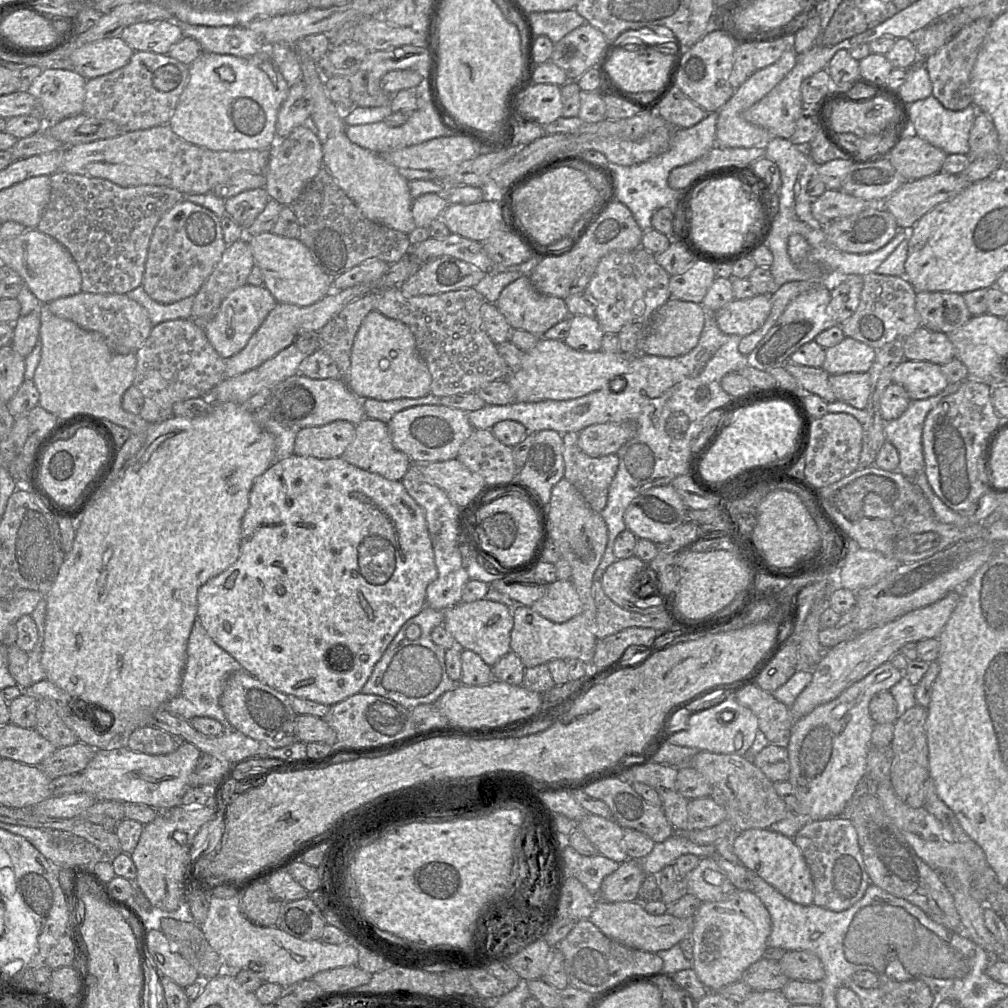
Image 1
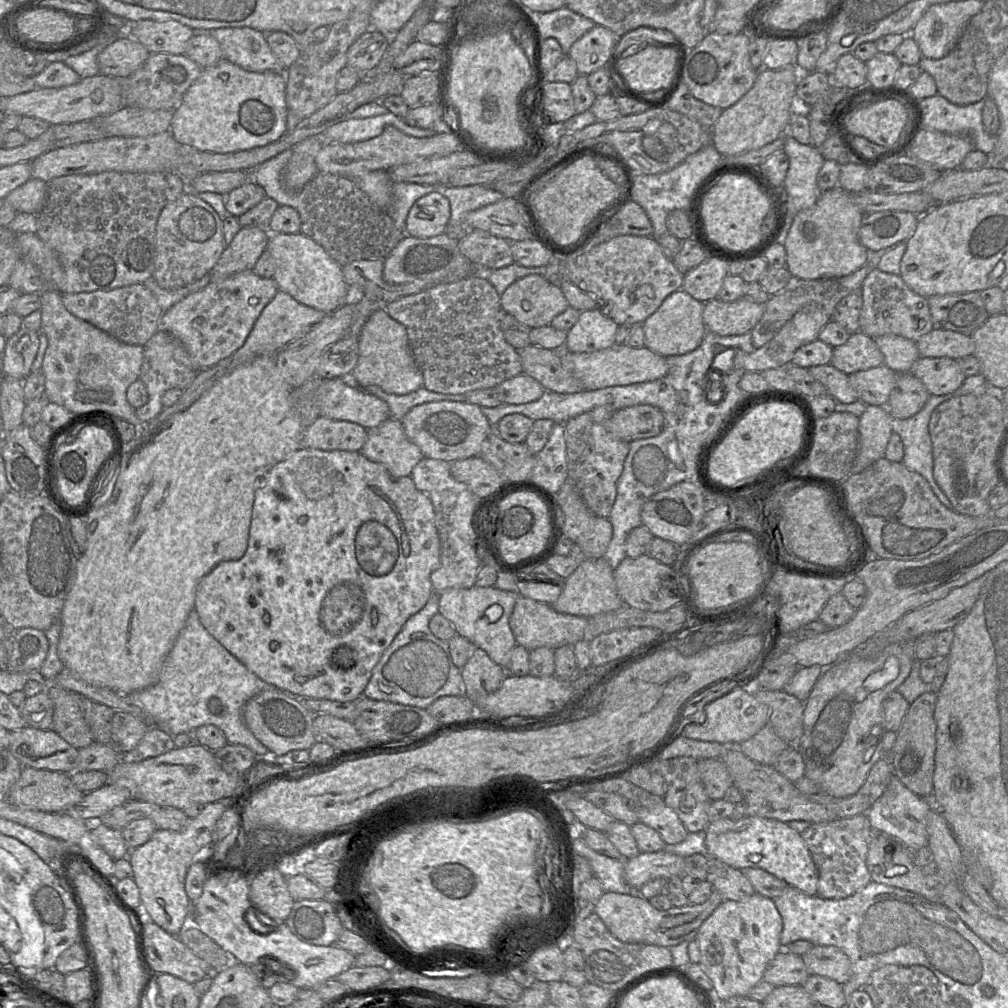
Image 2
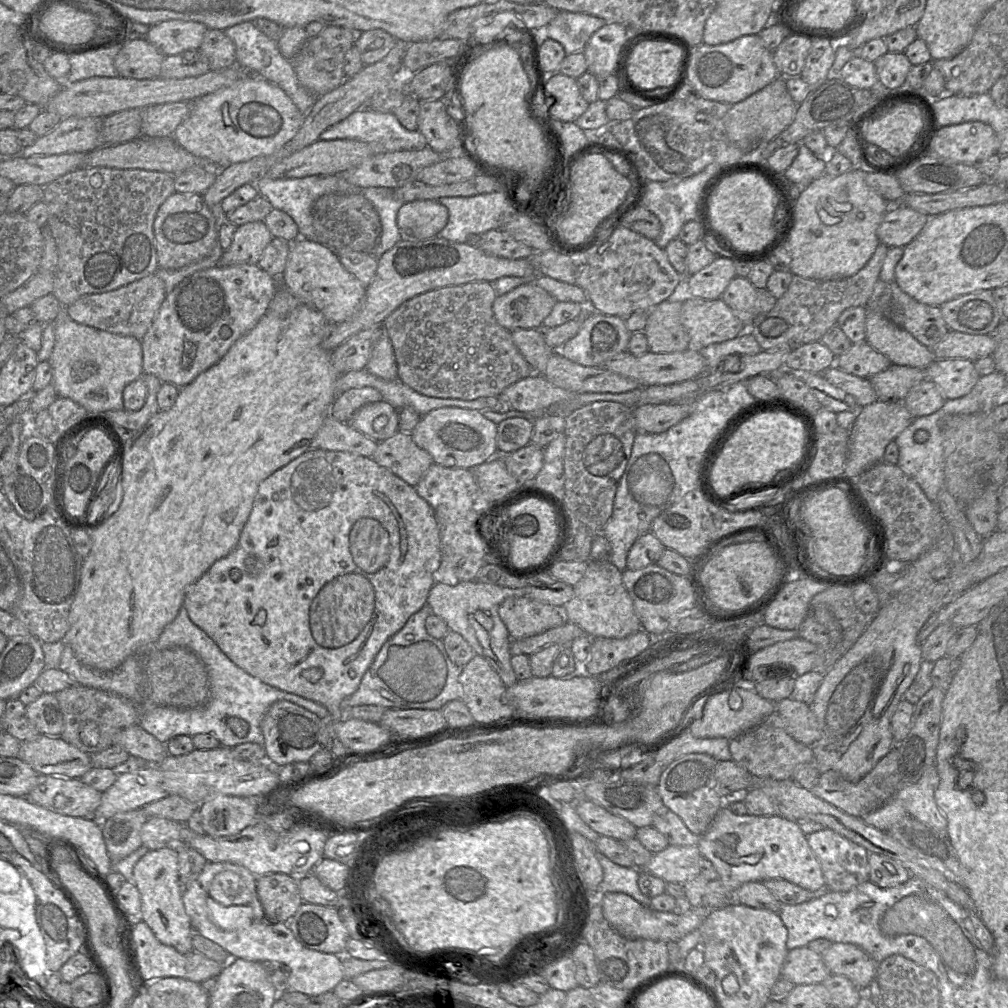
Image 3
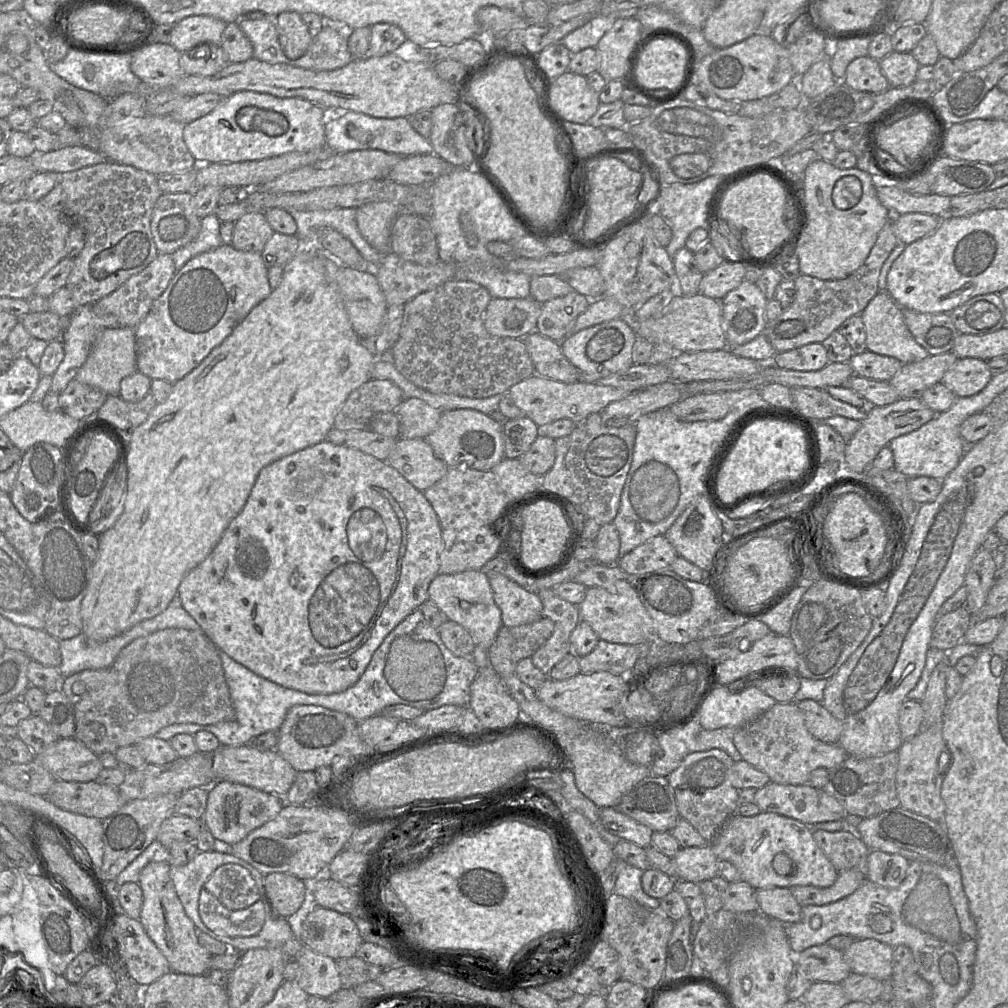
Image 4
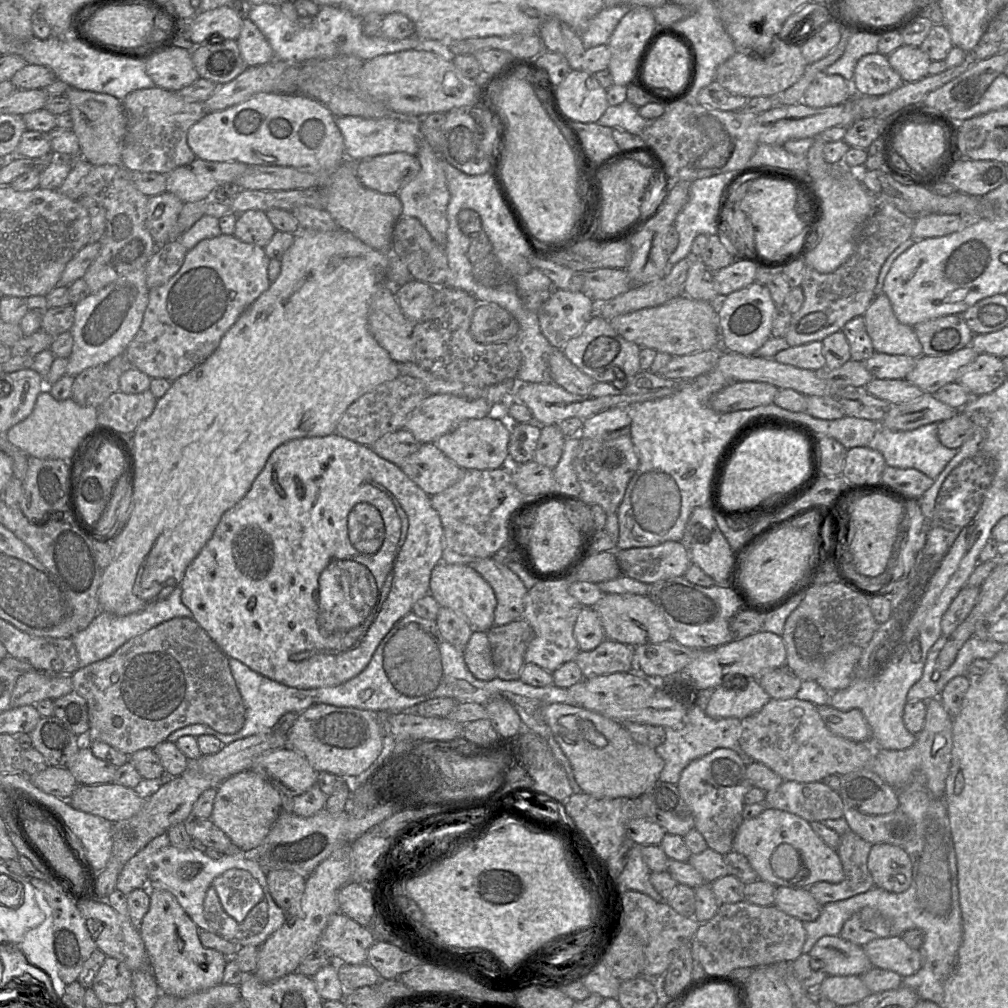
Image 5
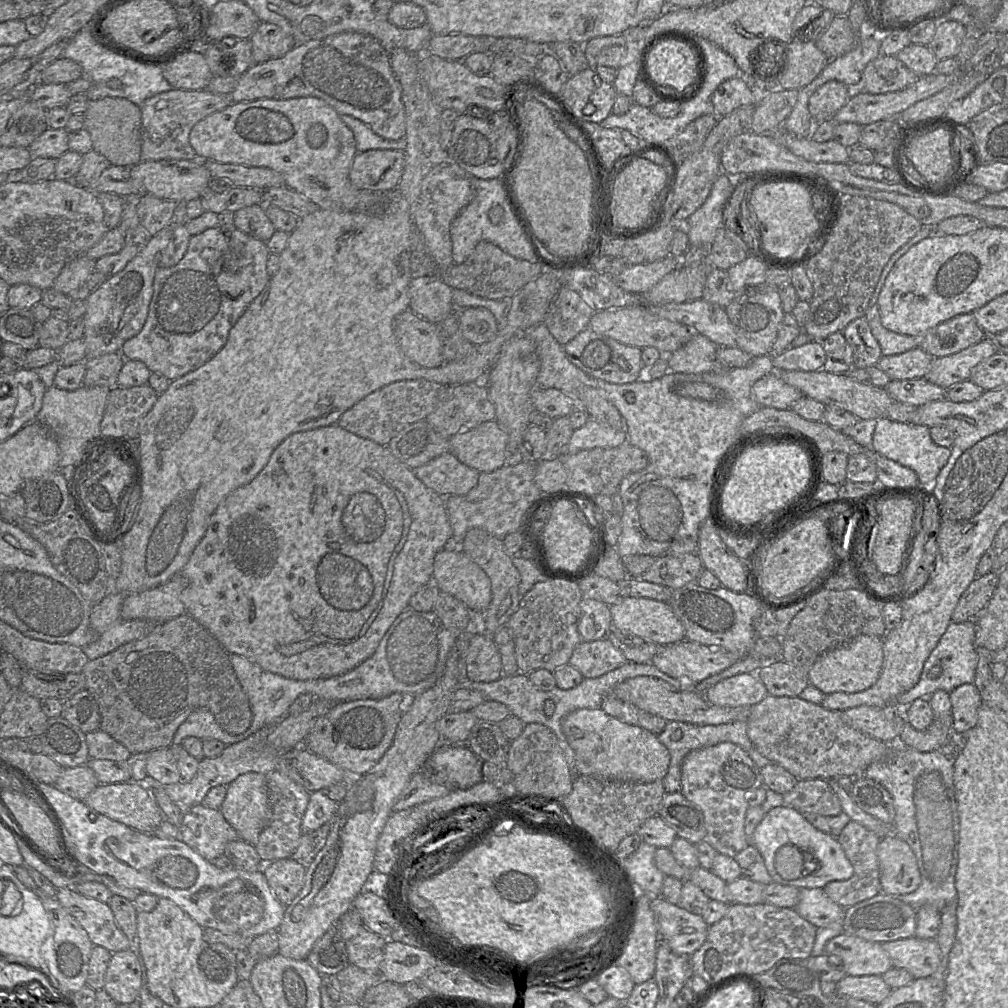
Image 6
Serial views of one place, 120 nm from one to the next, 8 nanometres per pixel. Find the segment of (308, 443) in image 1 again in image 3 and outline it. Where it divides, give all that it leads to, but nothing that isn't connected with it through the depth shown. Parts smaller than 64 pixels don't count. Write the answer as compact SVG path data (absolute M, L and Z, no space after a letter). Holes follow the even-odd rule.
M329 415L310 443L310 449L343 451L371 457L378 442L357 431L349 423L337 421Z

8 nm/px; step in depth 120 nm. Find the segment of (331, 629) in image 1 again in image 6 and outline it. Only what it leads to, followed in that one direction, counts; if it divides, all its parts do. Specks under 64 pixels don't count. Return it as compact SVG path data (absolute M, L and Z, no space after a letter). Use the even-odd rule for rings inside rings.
M336 423L287 436L253 480L230 492L218 504L204 535L180 570L180 600L186 613L214 636L228 653L243 656L264 670L289 679L329 678L352 670L375 653L395 619L408 608L411 597L421 588L433 585L435 555L451 543L452 527L444 498L418 479L387 446L360 437Z

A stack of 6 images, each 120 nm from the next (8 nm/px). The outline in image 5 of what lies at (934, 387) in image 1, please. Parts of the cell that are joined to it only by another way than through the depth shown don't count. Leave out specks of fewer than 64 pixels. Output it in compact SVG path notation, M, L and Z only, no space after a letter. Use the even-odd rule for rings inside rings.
M977 354L974 360L962 366L956 382L972 396L987 394L999 387L1007 378L1002 359L991 354Z

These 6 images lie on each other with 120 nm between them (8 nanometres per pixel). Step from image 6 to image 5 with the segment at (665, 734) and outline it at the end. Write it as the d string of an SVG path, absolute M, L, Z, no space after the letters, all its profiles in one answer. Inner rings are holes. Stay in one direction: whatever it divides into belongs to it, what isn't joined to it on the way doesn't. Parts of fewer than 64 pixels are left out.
M700 706L687 711L685 726L676 730L674 727L664 727L666 732L665 741L655 748L657 754L664 760L664 768L659 780L677 784L682 771L694 760L699 759L716 749L729 748L735 751L746 764L746 766L757 762L748 755L739 743L742 734L741 720L734 717L714 719L709 717Z

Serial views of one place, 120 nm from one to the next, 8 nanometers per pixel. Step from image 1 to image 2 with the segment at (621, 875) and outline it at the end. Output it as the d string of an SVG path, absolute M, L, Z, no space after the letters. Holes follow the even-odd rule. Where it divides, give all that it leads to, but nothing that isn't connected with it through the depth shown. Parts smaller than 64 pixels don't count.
M664 849L653 853L640 852L625 860L624 878L631 886L640 889L647 881L655 878L682 876L684 865L684 858Z

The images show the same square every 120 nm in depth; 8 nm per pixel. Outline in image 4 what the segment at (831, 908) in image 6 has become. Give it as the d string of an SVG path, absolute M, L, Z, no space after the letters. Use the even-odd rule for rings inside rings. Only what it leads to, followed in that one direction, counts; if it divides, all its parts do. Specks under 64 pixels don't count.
M770 887L756 889L759 912L782 923L798 922L802 917L802 906L789 888Z

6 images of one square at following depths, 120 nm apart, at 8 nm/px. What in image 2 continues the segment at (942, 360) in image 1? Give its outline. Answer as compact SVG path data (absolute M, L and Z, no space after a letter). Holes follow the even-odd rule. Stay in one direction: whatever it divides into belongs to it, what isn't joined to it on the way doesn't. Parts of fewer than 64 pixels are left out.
M934 328L916 341L920 357L947 357L960 359L973 355L975 343L971 336L947 330Z

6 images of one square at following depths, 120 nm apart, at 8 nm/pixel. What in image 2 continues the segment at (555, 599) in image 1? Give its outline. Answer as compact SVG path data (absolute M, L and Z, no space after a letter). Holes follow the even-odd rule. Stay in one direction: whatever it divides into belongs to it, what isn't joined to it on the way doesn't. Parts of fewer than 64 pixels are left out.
M585 559L574 572L562 582L559 597L550 606L559 614L591 618L600 613L614 611L621 607L613 578L613 570L603 559Z

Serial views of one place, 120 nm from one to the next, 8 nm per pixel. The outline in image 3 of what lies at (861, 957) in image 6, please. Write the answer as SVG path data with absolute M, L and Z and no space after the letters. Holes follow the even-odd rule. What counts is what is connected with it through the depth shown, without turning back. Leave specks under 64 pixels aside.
M808 947L788 950L781 977L795 985L822 983L831 975L822 955Z

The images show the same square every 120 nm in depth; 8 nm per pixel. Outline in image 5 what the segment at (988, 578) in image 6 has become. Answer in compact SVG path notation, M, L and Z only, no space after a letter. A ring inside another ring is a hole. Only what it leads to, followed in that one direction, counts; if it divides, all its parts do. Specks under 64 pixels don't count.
M965 586L952 601L941 621L942 635L949 637L976 605L981 587Z

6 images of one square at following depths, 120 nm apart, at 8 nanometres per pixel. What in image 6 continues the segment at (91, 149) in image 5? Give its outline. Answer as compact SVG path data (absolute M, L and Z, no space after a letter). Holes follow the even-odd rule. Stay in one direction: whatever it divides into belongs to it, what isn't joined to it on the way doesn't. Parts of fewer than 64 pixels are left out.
M120 97L90 100L84 112L86 129L92 139L93 149L105 156L112 166L132 167L141 162L142 113L140 107Z

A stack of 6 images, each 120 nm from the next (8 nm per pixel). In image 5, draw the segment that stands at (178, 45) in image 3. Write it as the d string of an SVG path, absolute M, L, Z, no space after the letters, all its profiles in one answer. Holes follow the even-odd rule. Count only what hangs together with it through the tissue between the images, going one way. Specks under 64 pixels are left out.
M229 5L205 11L187 23L189 39L196 46L208 41L211 36L236 40L242 28L243 18Z

